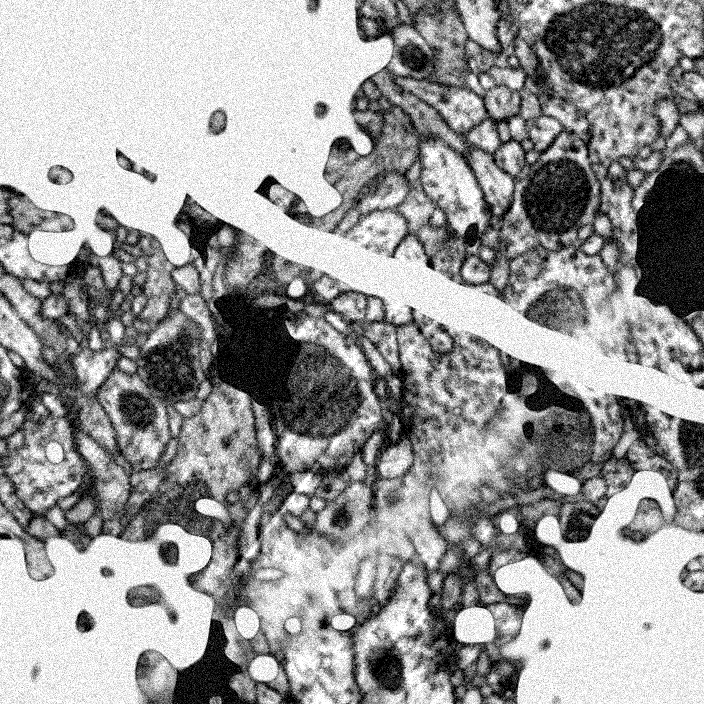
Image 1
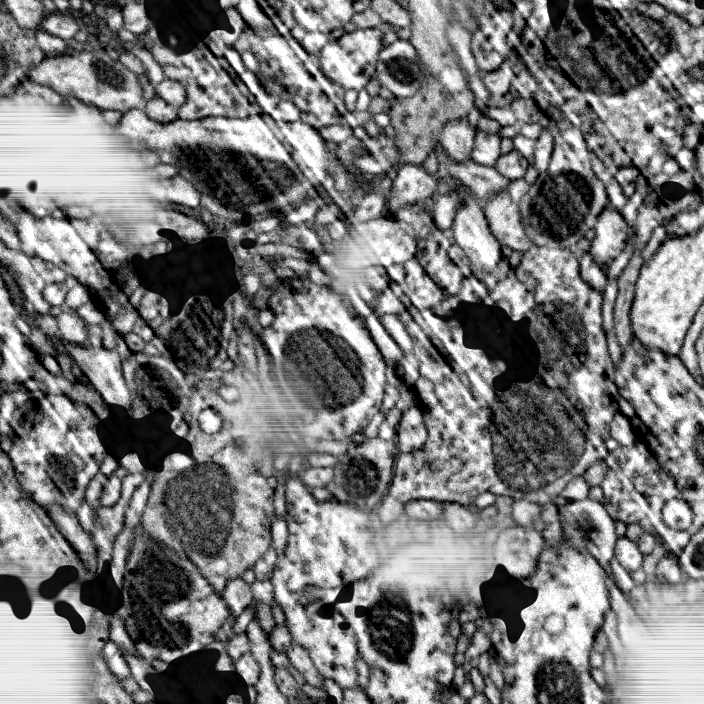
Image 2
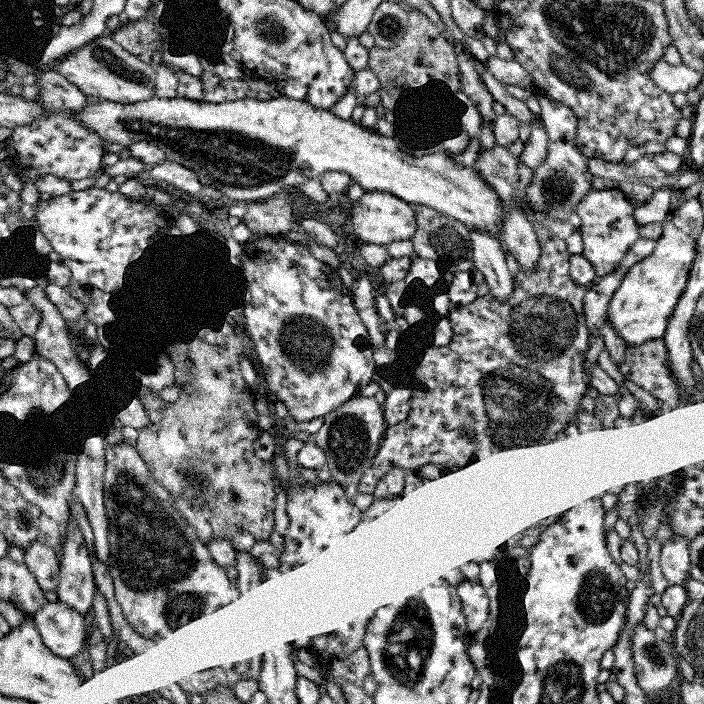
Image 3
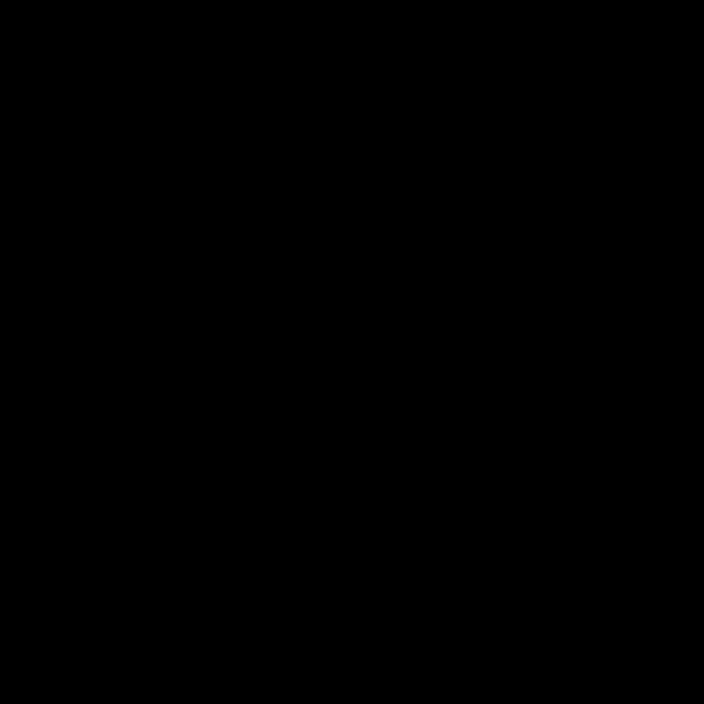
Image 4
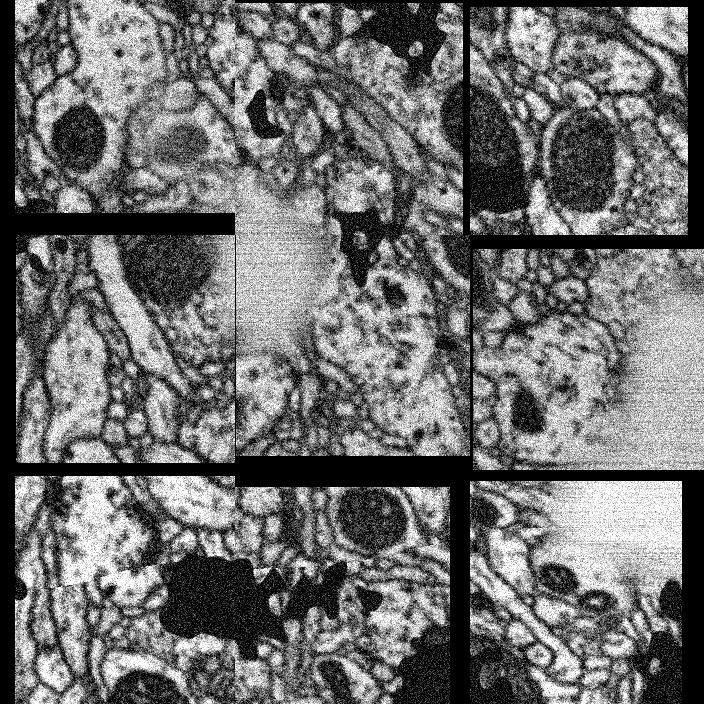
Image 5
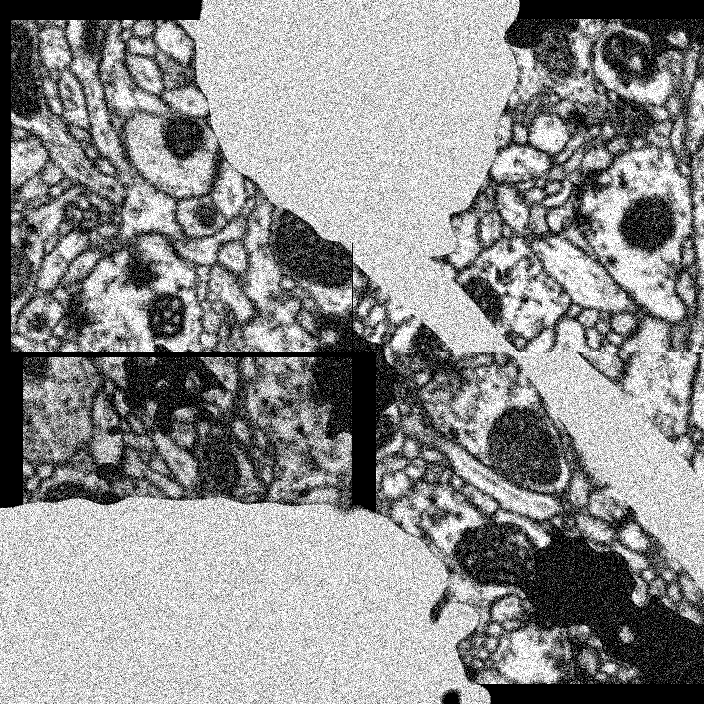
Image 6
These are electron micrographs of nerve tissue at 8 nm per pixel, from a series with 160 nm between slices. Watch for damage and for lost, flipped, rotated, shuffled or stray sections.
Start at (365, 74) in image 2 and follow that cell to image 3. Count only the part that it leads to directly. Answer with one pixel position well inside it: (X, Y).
(353, 17)

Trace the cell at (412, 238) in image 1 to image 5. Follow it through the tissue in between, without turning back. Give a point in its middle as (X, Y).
(254, 393)

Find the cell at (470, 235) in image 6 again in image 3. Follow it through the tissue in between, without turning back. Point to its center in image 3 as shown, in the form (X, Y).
(377, 218)

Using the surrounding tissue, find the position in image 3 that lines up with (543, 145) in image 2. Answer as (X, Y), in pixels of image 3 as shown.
(532, 120)

